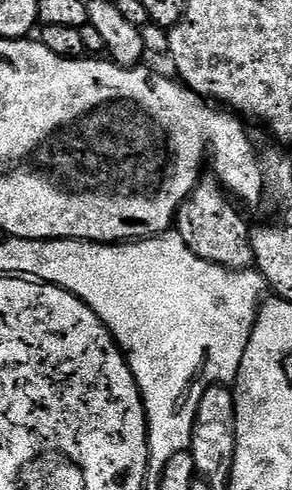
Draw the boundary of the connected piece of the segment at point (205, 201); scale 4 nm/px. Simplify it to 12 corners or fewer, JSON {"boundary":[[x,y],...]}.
{"boundary":[[217,178],[178,211],[176,233],[204,261],[255,266],[251,224]]}

